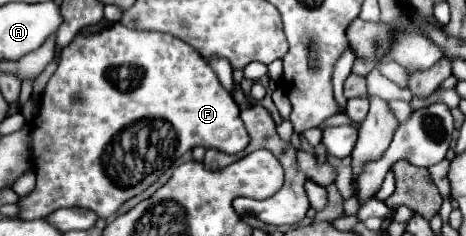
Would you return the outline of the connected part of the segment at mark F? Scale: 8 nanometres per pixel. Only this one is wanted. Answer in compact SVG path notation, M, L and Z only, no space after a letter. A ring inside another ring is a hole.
M120 22L106 26L100 32L78 32L62 50L60 64L42 94L40 114L32 124L36 188L18 200L18 216L22 220L36 220L58 208L78 206L108 218L128 198L140 194L152 182L156 182L160 174L170 168L172 160L180 158L194 146L218 148L226 154L242 152L248 146L248 132L238 114L240 108L232 100L230 92L218 82L214 70L206 60L202 60L202 56L198 56L198 52L194 52L194 48L190 48L190 44L162 32L130 30ZM130 78L142 78L134 90L130 90ZM142 118L164 122L156 144L158 150L156 154L148 156L148 162L134 154L130 156L130 152L124 152L120 142L116 142L126 126Z

